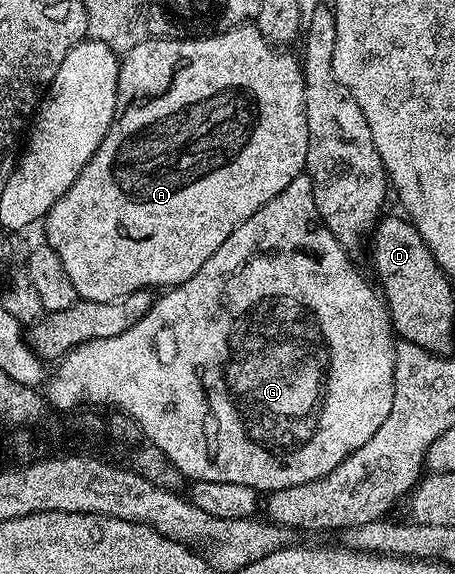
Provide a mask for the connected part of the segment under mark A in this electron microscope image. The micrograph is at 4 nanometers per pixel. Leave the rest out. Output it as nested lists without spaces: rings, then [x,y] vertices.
[[[254,22],[242,23],[240,27],[229,27],[218,33],[202,37],[175,37],[179,39],[163,39],[164,37],[148,37],[133,49],[129,49],[119,64],[119,80],[117,81],[117,105],[115,119],[111,128],[105,133],[101,145],[93,153],[91,160],[81,169],[77,181],[69,185],[69,189],[49,209],[42,220],[41,228],[47,234],[46,246],[53,248],[57,257],[61,257],[61,265],[65,265],[65,273],[69,273],[69,281],[73,281],[73,289],[80,299],[89,301],[109,301],[124,299],[129,293],[143,291],[154,287],[170,289],[189,281],[221,245],[225,245],[225,237],[244,223],[265,201],[277,197],[289,181],[304,174],[309,153],[309,125],[305,113],[305,93],[303,92],[303,69],[298,58],[295,59],[287,49],[276,49],[256,29]]]

